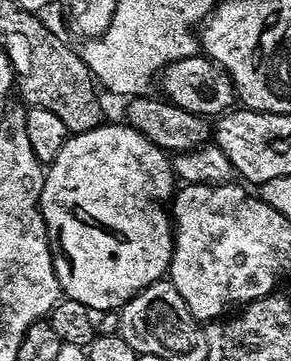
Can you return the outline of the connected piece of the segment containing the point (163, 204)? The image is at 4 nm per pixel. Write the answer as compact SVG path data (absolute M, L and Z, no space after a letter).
M101 124L94 127L93 130L69 136L66 144L62 144L62 152L58 152L58 156L54 156L54 160L47 163L44 183L42 184L42 196L40 197L42 220L48 233L48 246L52 250L52 267L58 276L61 295L70 300L78 300L78 304L86 304L88 309L93 312L99 312L99 310L116 312L131 300L139 290L144 290L150 284L161 281L167 275L168 266L172 262L174 235L172 233L170 203L177 182L176 175L172 173L169 155L154 144L150 144L150 140L146 140L146 136L142 136L130 125L107 126L107 124Z

